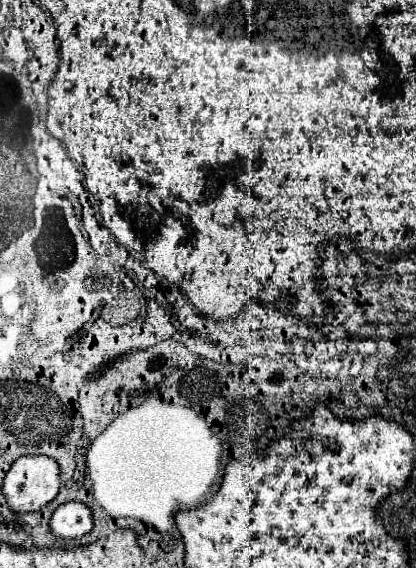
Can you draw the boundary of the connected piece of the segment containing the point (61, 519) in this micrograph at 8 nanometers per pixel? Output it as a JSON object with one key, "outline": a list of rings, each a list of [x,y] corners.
{"outline":[[[69,501],[55,509],[51,517],[51,531],[61,539],[77,539],[93,529],[91,509],[81,501]]]}

